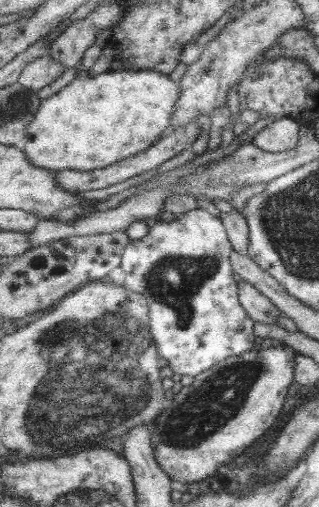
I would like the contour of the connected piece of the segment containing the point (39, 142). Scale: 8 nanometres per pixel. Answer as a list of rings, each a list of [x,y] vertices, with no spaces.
[[[155,69],[108,70],[97,76],[78,77],[58,94],[44,100],[29,128],[26,152],[30,160],[50,171],[96,171],[144,153],[173,128],[174,113],[181,101],[182,89],[170,76]]]

